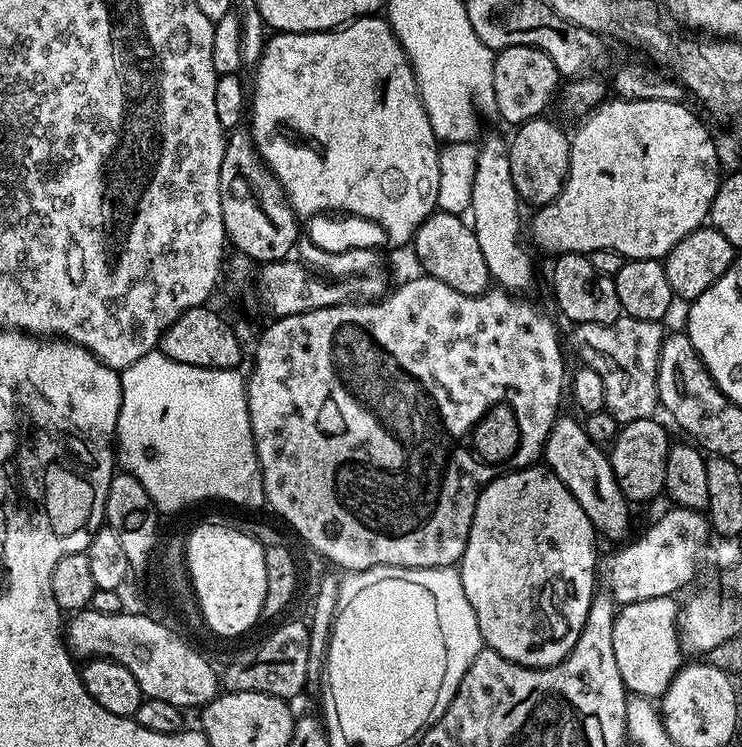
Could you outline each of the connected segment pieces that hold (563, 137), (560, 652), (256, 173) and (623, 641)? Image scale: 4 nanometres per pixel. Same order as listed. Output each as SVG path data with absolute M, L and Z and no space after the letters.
M533 118L519 125L513 131L516 133L510 136L508 145L508 161L510 175L514 177L514 190L518 190L525 205L543 206L556 200L564 189L564 181L568 179L572 149L569 133L564 133L558 125L544 119L548 118Z
M547 467L520 468L516 472L505 472L504 475L489 480L478 494L474 518L470 522L470 534L466 538L466 550L458 565L462 590L466 590L466 598L474 609L474 618L478 618L478 630L483 647L494 650L502 654L502 658L527 668L549 668L562 662L570 654L570 650L574 650L578 634L582 634L582 626L586 626L592 598L598 591L598 555L596 556L595 540L598 540L598 533L592 527L590 518L586 518L586 510L578 506L574 494L570 494L570 490L566 490L566 486L562 486L559 478L548 471Z
M236 130L227 137L222 154L220 205L224 234L229 245L253 262L287 260L301 239L301 221L288 205L288 196L277 182L276 175L264 165L256 153L251 131Z
M675 597L648 598L645 601L625 604L617 611L614 622L614 658L618 661L618 674L622 674L622 682L629 693L636 693L649 698L663 697L668 683L678 675L685 663L685 649L681 643L681 631L678 623L681 605Z

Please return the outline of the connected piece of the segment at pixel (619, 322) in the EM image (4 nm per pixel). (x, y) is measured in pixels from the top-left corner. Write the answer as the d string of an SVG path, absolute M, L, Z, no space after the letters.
M623 314L613 324L575 325L576 352L584 356L583 363L587 367L598 370L598 378L602 378L602 386L606 386L604 407L616 419L617 425L623 426L635 420L650 420L657 415L660 399L656 383L658 382L658 358L666 335L664 326L663 323L654 320L639 320Z

